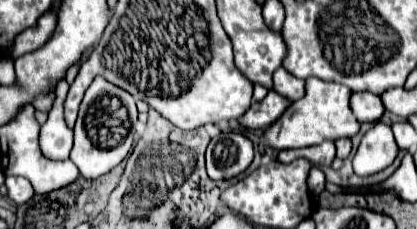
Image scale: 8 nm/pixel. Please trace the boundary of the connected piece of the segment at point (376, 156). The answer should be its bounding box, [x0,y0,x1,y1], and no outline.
[354,121,398,177]

